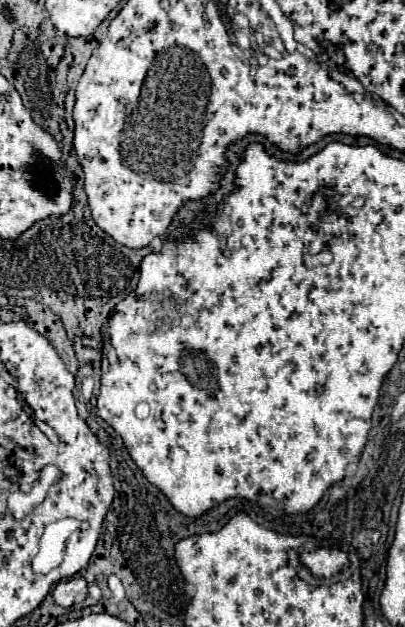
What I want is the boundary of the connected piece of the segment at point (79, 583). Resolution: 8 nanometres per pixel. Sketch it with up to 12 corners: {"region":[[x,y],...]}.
{"region":[[82,577],[60,581],[52,597],[62,607],[82,603],[88,585]]}

